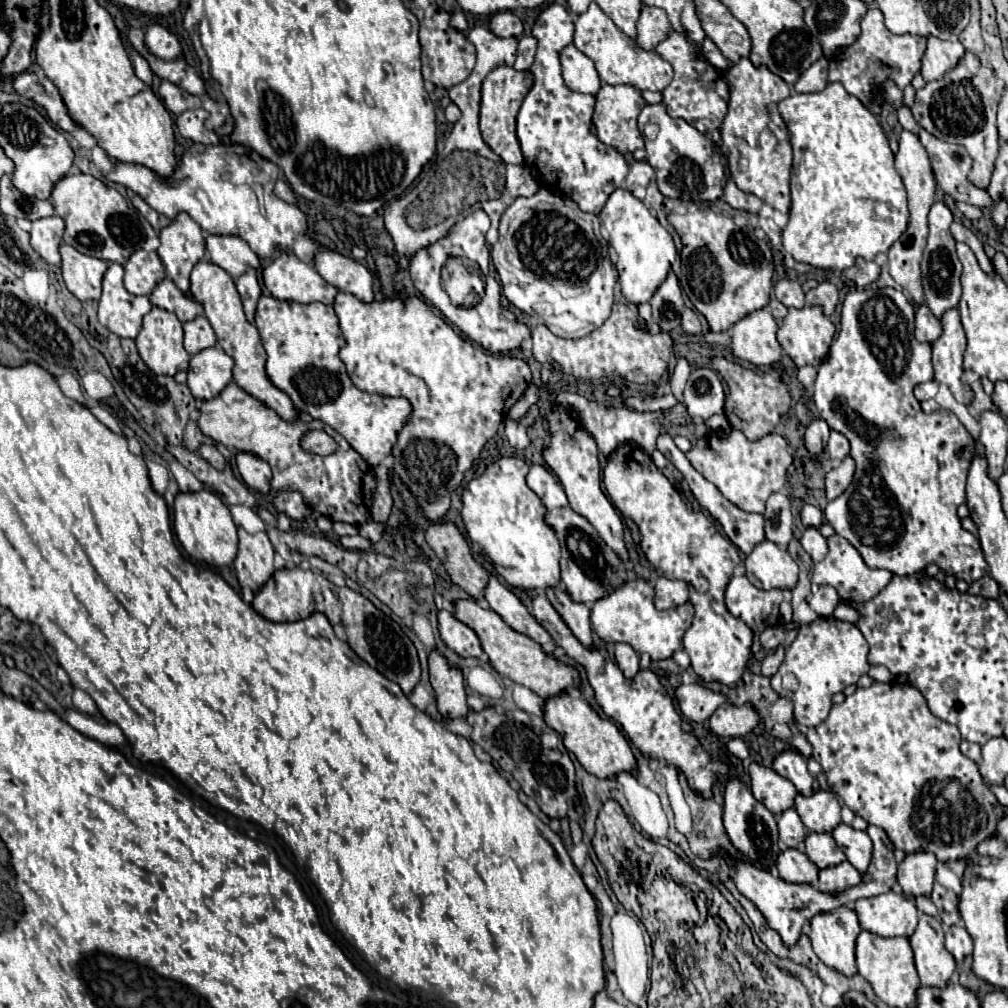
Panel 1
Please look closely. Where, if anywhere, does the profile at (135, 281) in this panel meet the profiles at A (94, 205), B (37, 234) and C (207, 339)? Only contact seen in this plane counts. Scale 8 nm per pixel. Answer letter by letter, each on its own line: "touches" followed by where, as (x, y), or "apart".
A: touches (130, 255)
B: apart
C: apart

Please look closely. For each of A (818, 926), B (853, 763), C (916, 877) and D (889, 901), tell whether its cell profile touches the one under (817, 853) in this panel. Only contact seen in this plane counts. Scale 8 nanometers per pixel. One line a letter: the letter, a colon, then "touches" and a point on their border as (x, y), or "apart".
A: apart
B: apart
C: apart
D: apart

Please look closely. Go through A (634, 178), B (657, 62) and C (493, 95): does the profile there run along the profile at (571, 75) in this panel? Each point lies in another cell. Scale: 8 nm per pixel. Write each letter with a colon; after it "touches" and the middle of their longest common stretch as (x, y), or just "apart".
A: apart
B: touches (590, 59)
C: apart

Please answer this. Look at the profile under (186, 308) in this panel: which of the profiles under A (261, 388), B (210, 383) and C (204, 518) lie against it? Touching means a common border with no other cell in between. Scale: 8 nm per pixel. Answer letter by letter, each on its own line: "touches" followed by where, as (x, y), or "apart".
A: touches (196, 301)
B: apart
C: apart

